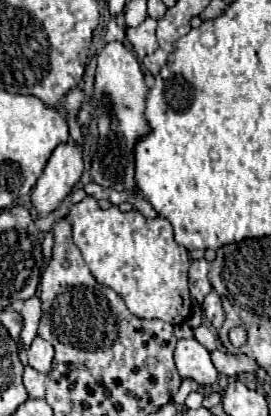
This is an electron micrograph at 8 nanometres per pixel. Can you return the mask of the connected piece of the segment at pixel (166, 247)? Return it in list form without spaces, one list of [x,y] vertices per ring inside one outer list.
[[[87,195],[81,203],[73,205],[67,215],[73,227],[73,241],[81,249],[85,265],[89,267],[91,275],[105,287],[111,287],[119,293],[131,313],[141,319],[161,319],[171,325],[183,323],[191,313],[191,297],[187,285],[187,271],[189,271],[189,253],[183,245],[175,243],[173,227],[167,219],[147,219],[137,209],[129,213],[121,213],[117,207],[101,209],[97,201]]]

